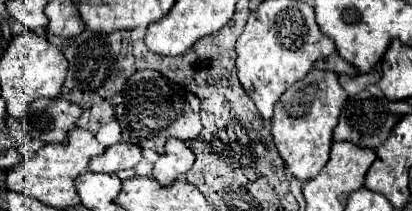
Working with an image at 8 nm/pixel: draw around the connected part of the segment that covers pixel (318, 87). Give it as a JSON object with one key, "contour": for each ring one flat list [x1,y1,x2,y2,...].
{"contour":[[312,68,300,82,290,86,282,94,280,102,276,102,272,116,274,144,280,156,284,158,288,170,296,178,306,182,314,178,328,162,330,146,332,146,332,130,336,128,346,98,348,94,340,86,336,72]]}

